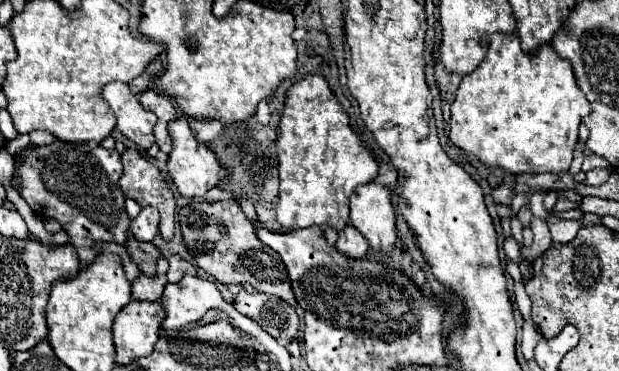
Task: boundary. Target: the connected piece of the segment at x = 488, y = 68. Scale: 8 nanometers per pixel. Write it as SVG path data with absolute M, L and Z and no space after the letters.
M494 33L490 39L490 47L488 53L484 57L484 61L468 75L464 75L458 91L456 91L456 99L452 103L452 111L450 111L450 141L460 147L466 153L472 153L476 159L480 159L486 165L496 165L502 167L508 173L542 173L542 171L552 171L552 173L566 173L570 169L572 163L572 151L574 145L578 141L578 127L584 115L590 113L590 103L586 99L586 95L578 89L574 73L572 73L572 65L568 59L562 59L550 45L542 45L542 49L536 49L534 53L526 53L520 47L518 35L516 33Z

